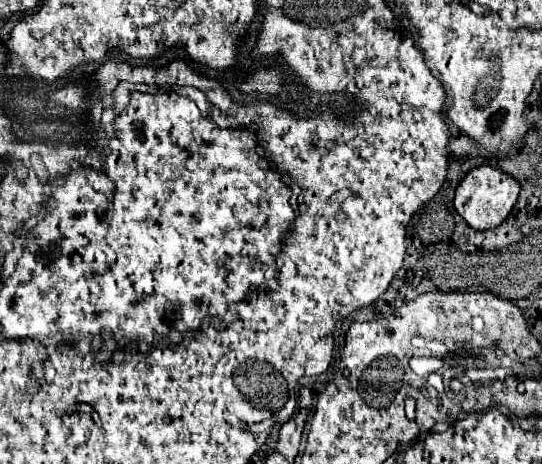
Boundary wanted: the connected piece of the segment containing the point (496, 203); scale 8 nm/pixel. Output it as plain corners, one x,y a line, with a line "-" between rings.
483,165
483,167
471,169
463,177
463,181
459,183
459,187
455,191
453,205
471,229
489,231
489,229
499,227
509,217
509,213
517,201
517,195
519,195
519,183
513,177
509,177
507,173
503,173
499,169

